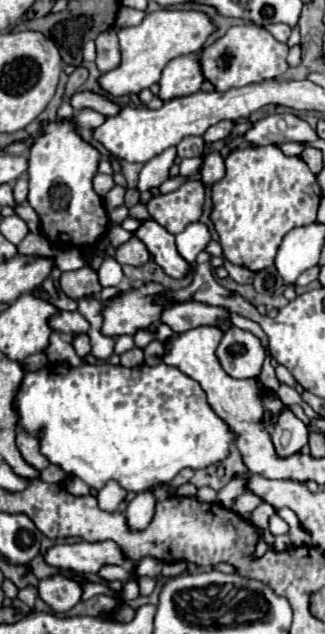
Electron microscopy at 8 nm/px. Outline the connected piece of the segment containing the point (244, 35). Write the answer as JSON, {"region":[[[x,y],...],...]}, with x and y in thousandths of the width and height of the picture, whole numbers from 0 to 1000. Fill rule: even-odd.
{"region":[[[726,39],[708,43],[677,62],[628,74],[615,84],[615,109],[634,128],[658,134],[658,144],[702,144],[714,137],[751,137],[769,131],[806,131],[880,115],[886,71],[849,65],[812,43]]]}

